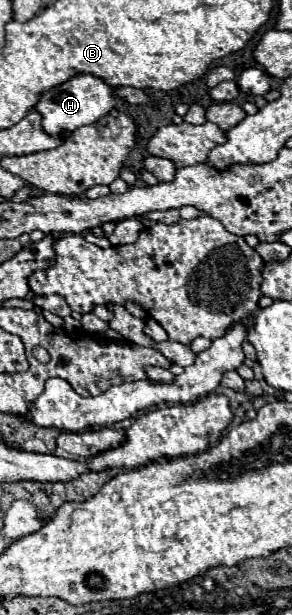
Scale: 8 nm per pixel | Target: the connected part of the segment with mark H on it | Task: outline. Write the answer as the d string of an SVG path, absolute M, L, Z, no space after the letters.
M80 74L70 78L68 82L54 86L46 92L40 94L40 100L36 102L34 110L42 116L42 130L50 136L70 136L76 128L88 126L108 114L116 106L116 98L112 98L112 90L104 80L90 76L90 74Z

